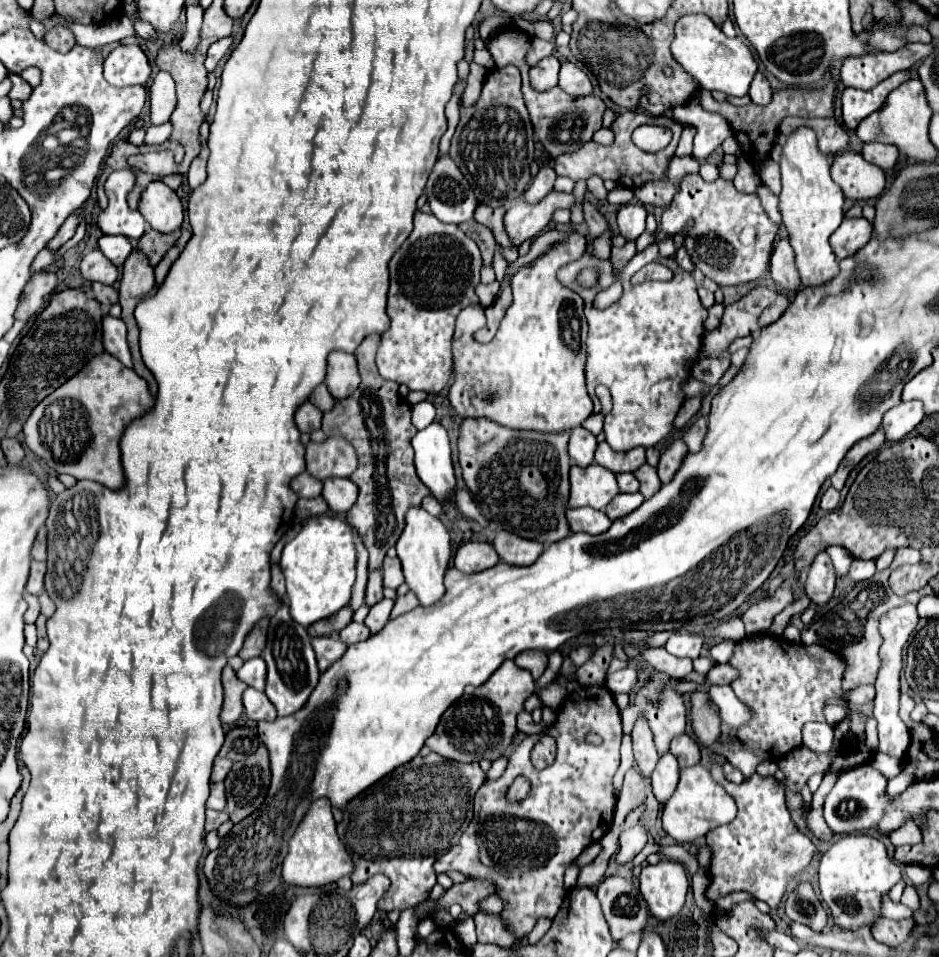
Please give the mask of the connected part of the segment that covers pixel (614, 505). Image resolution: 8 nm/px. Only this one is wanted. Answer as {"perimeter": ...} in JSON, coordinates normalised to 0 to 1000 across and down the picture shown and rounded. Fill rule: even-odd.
{"perimeter":[[[676,514],[676,516],[657,516],[657,520],[653,520],[653,525],[649,525],[644,537],[651,541],[651,543],[657,543],[657,541],[663,541],[668,537],[672,537],[676,531],[681,531],[685,527],[685,516]]]}

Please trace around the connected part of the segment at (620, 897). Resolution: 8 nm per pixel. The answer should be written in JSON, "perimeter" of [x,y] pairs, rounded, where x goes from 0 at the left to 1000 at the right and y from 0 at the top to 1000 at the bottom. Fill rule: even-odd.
{"perimeter":[[[657,913],[646,915],[636,926],[636,938],[655,982],[661,982],[674,974],[683,974],[689,968],[691,949],[676,922],[670,922]]]}

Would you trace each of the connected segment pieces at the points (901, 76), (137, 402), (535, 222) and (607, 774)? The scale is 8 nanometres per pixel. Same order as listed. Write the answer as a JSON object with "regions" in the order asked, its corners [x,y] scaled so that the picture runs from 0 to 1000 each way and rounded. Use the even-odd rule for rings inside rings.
{"regions":[[[[955,75],[934,88],[928,94],[913,94],[913,92],[900,92],[896,100],[898,109],[898,127],[902,134],[911,136],[919,123],[934,117],[949,94],[960,90],[968,82],[968,75]]],[[[112,368],[35,427],[24,444],[27,462],[61,495],[76,495],[82,502],[99,502],[116,512],[129,512],[133,508],[127,479],[129,456],[142,439],[154,435],[161,426],[163,414],[157,408],[157,399]],[[56,447],[59,454],[46,451]]],[[[587,199],[576,211],[563,213],[561,209],[551,209],[546,217],[538,224],[538,238],[548,257],[555,257],[561,249],[570,249],[589,228],[591,219],[597,217],[610,217],[614,213],[614,207],[610,203],[600,203],[593,199]]],[[[617,717],[614,721],[610,721],[610,725],[606,725],[606,729],[597,736],[597,742],[595,742],[593,750],[591,750],[591,754],[587,757],[587,769],[593,773],[593,792],[591,792],[591,796],[589,796],[587,800],[583,800],[580,805],[572,805],[572,803],[565,798],[565,794],[563,794],[563,786],[565,786],[568,777],[574,773],[574,767],[563,767],[563,769],[559,769],[559,771],[548,780],[546,788],[542,790],[542,798],[540,798],[540,805],[536,807],[536,811],[529,813],[529,815],[517,815],[514,821],[508,825],[506,836],[504,836],[504,842],[506,842],[506,846],[508,846],[508,851],[510,851],[508,859],[499,859],[499,863],[495,865],[495,869],[493,869],[489,882],[482,884],[478,890],[474,890],[474,892],[463,901],[463,909],[465,909],[465,911],[489,909],[489,911],[497,913],[499,917],[523,920],[527,926],[531,926],[529,934],[540,943],[540,947],[538,947],[534,959],[538,959],[540,970],[542,970],[544,974],[551,976],[551,982],[555,982],[559,976],[563,976],[563,974],[568,972],[572,959],[589,959],[589,957],[593,955],[593,951],[595,951],[595,947],[597,947],[597,943],[600,943],[600,936],[602,936],[602,930],[600,930],[600,913],[602,913],[604,905],[606,905],[625,884],[629,884],[629,880],[636,880],[636,878],[640,878],[640,876],[644,874],[644,869],[646,869],[646,867],[651,865],[651,861],[653,861],[653,848],[655,848],[655,842],[657,842],[657,828],[655,828],[655,823],[653,823],[653,819],[651,819],[651,813],[655,811],[655,807],[657,807],[657,803],[659,803],[661,746],[659,746],[659,740],[657,740],[657,736],[655,736],[655,731],[653,731],[653,725],[651,725],[644,717],[632,717],[632,719],[627,719],[627,717]],[[629,767],[634,767],[634,769],[640,773],[640,777],[629,777],[629,775],[625,773],[625,769],[629,769]],[[548,811],[559,811],[559,813],[565,817],[565,825],[563,825],[561,834],[555,836],[555,838],[544,838],[544,836],[540,834],[540,823],[546,819]],[[519,899],[523,901],[523,906],[525,906],[522,911],[526,916],[523,917],[521,917],[521,909],[517,909],[517,905],[521,905]]]]}

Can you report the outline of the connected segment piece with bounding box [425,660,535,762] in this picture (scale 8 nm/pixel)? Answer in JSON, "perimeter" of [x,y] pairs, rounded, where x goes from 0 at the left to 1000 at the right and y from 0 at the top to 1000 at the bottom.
{"perimeter":[[[538,690],[517,715],[506,719],[502,738],[487,738],[487,734],[482,734],[482,738],[478,738],[474,742],[474,746],[470,748],[470,754],[465,757],[463,765],[457,769],[457,773],[453,773],[453,780],[457,780],[461,786],[465,786],[474,792],[487,794],[487,796],[510,796],[514,792],[527,794],[527,792],[536,790],[538,784],[542,782],[542,777],[546,773],[546,767],[548,767],[548,748],[557,742],[557,734],[568,723],[570,723],[570,711],[568,711],[565,702],[553,698],[546,690]]]}

